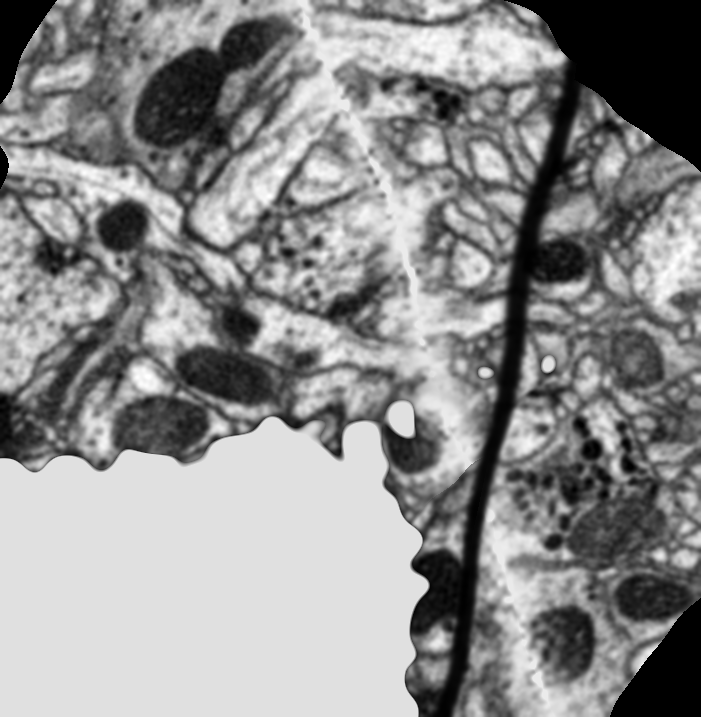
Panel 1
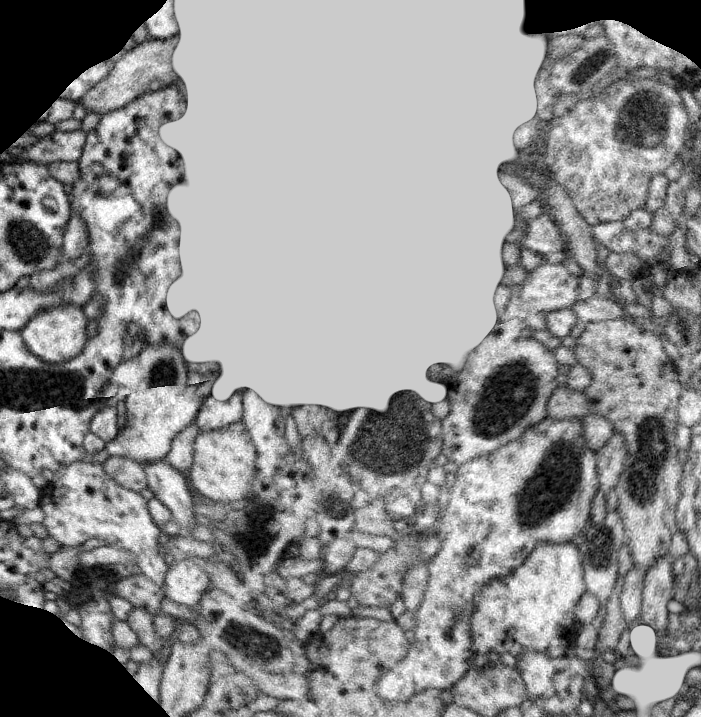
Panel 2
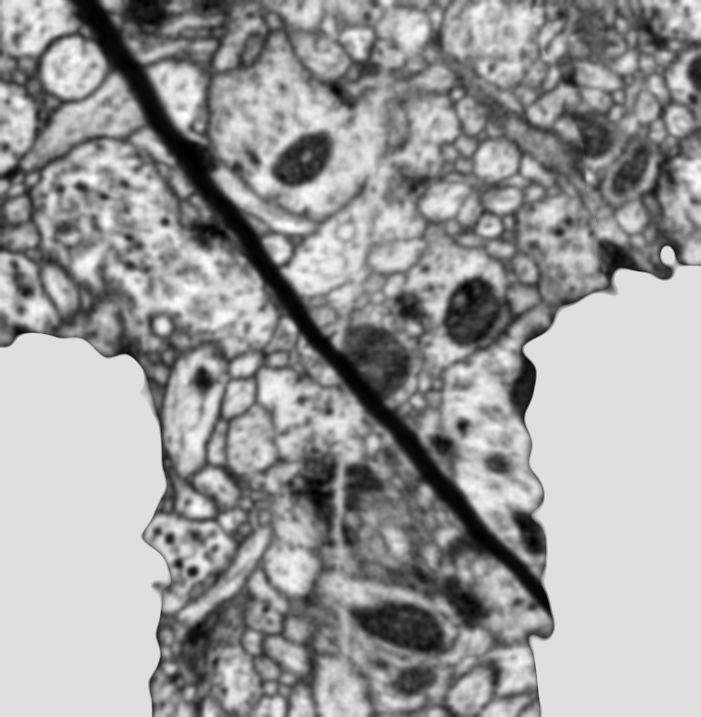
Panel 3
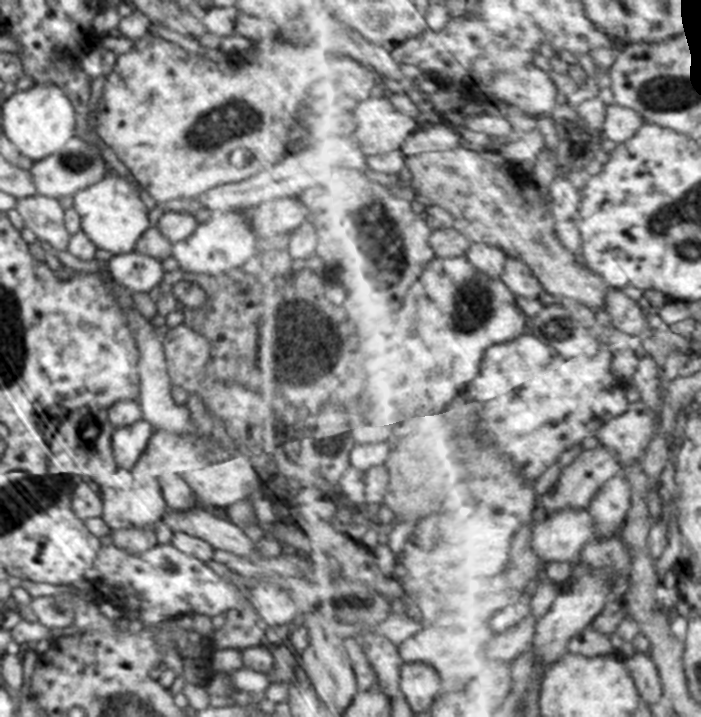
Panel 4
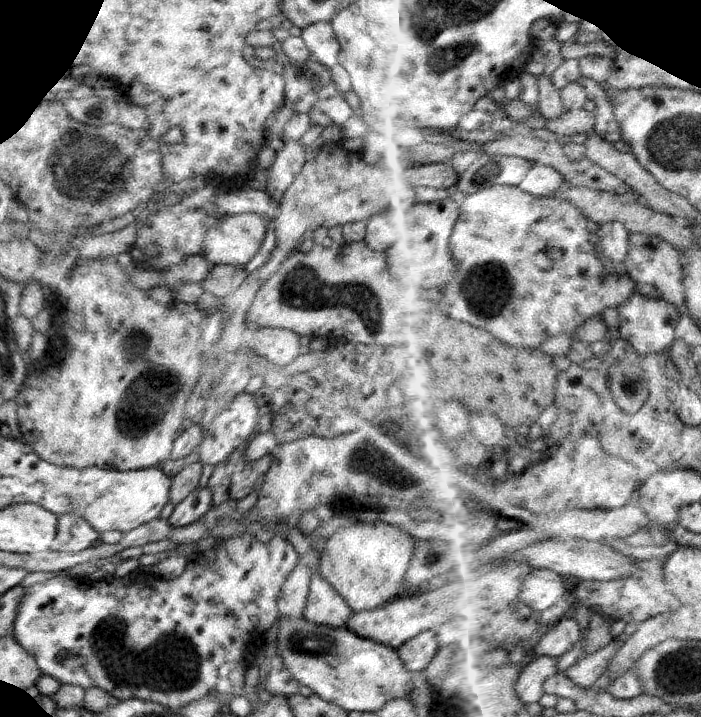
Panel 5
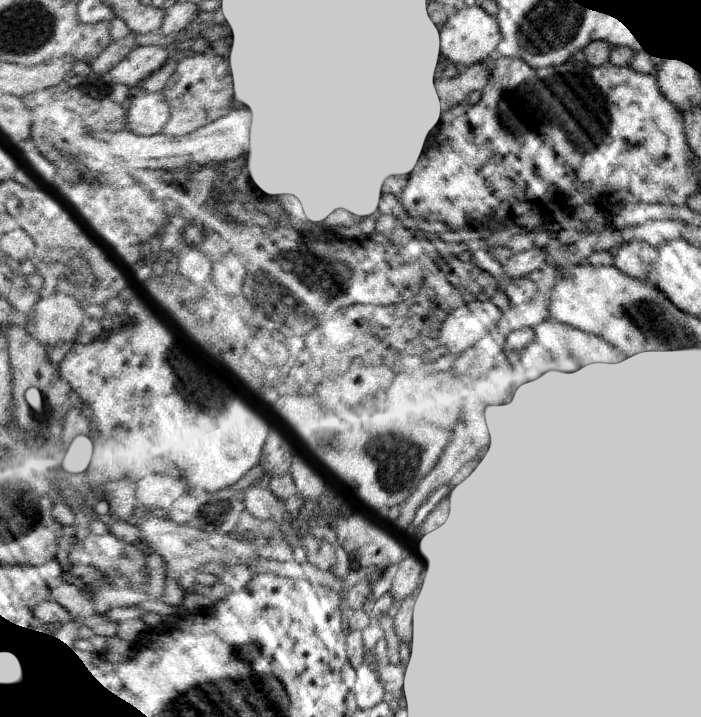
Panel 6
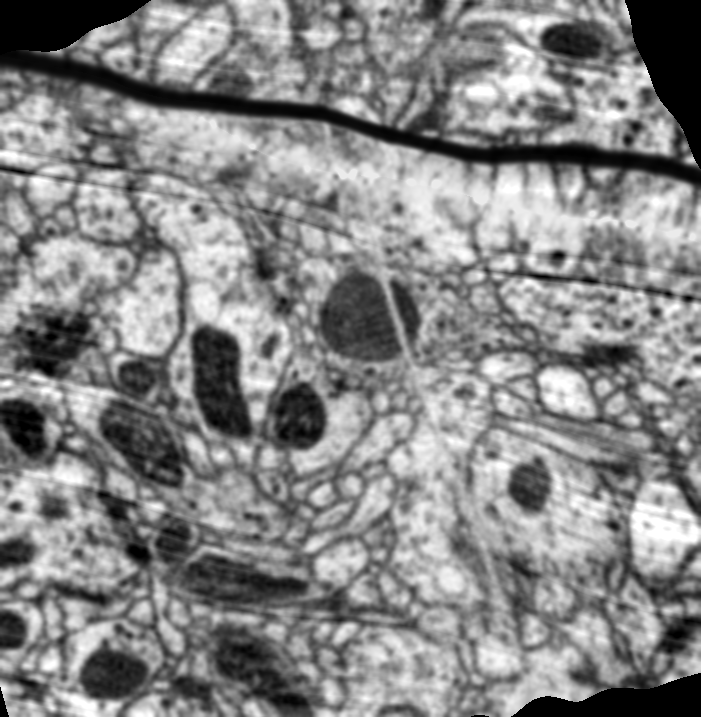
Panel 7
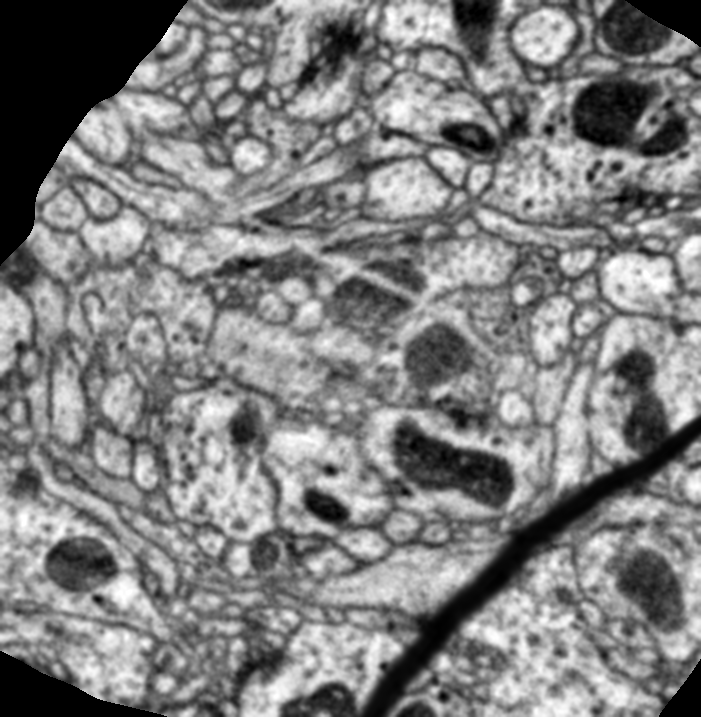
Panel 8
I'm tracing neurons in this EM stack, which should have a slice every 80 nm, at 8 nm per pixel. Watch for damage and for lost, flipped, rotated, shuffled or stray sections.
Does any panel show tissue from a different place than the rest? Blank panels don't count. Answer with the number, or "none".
1

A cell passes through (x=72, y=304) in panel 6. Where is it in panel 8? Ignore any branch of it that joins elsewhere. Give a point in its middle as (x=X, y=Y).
(x=122, y=404)

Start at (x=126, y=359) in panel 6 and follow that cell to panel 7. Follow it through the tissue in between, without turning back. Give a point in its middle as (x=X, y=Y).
(x=144, y=312)

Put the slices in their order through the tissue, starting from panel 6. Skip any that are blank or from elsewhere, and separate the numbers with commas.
6, 5, 8, 4, 2, 3, 7

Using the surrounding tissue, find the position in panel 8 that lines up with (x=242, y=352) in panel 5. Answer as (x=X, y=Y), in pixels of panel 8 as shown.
(x=548, y=406)

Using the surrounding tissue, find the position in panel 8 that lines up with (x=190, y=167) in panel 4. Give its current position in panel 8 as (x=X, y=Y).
(x=626, y=365)

